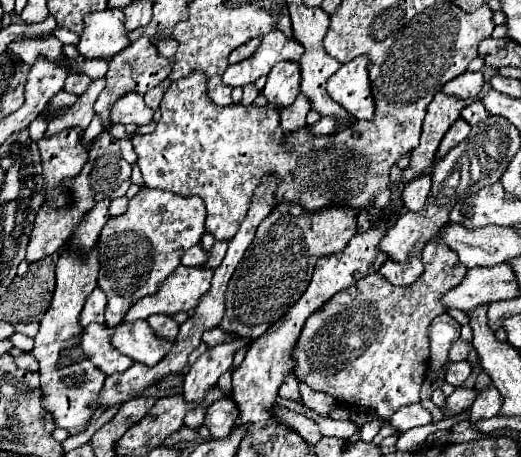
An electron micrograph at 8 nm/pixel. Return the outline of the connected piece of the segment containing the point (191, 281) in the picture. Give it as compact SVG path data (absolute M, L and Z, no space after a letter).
M179 266L171 278L159 286L157 294L141 298L135 306L131 306L123 322L133 324L137 320L147 320L151 314L173 316L177 312L193 310L199 304L199 298L209 290L211 276L213 270L201 270L201 266Z

